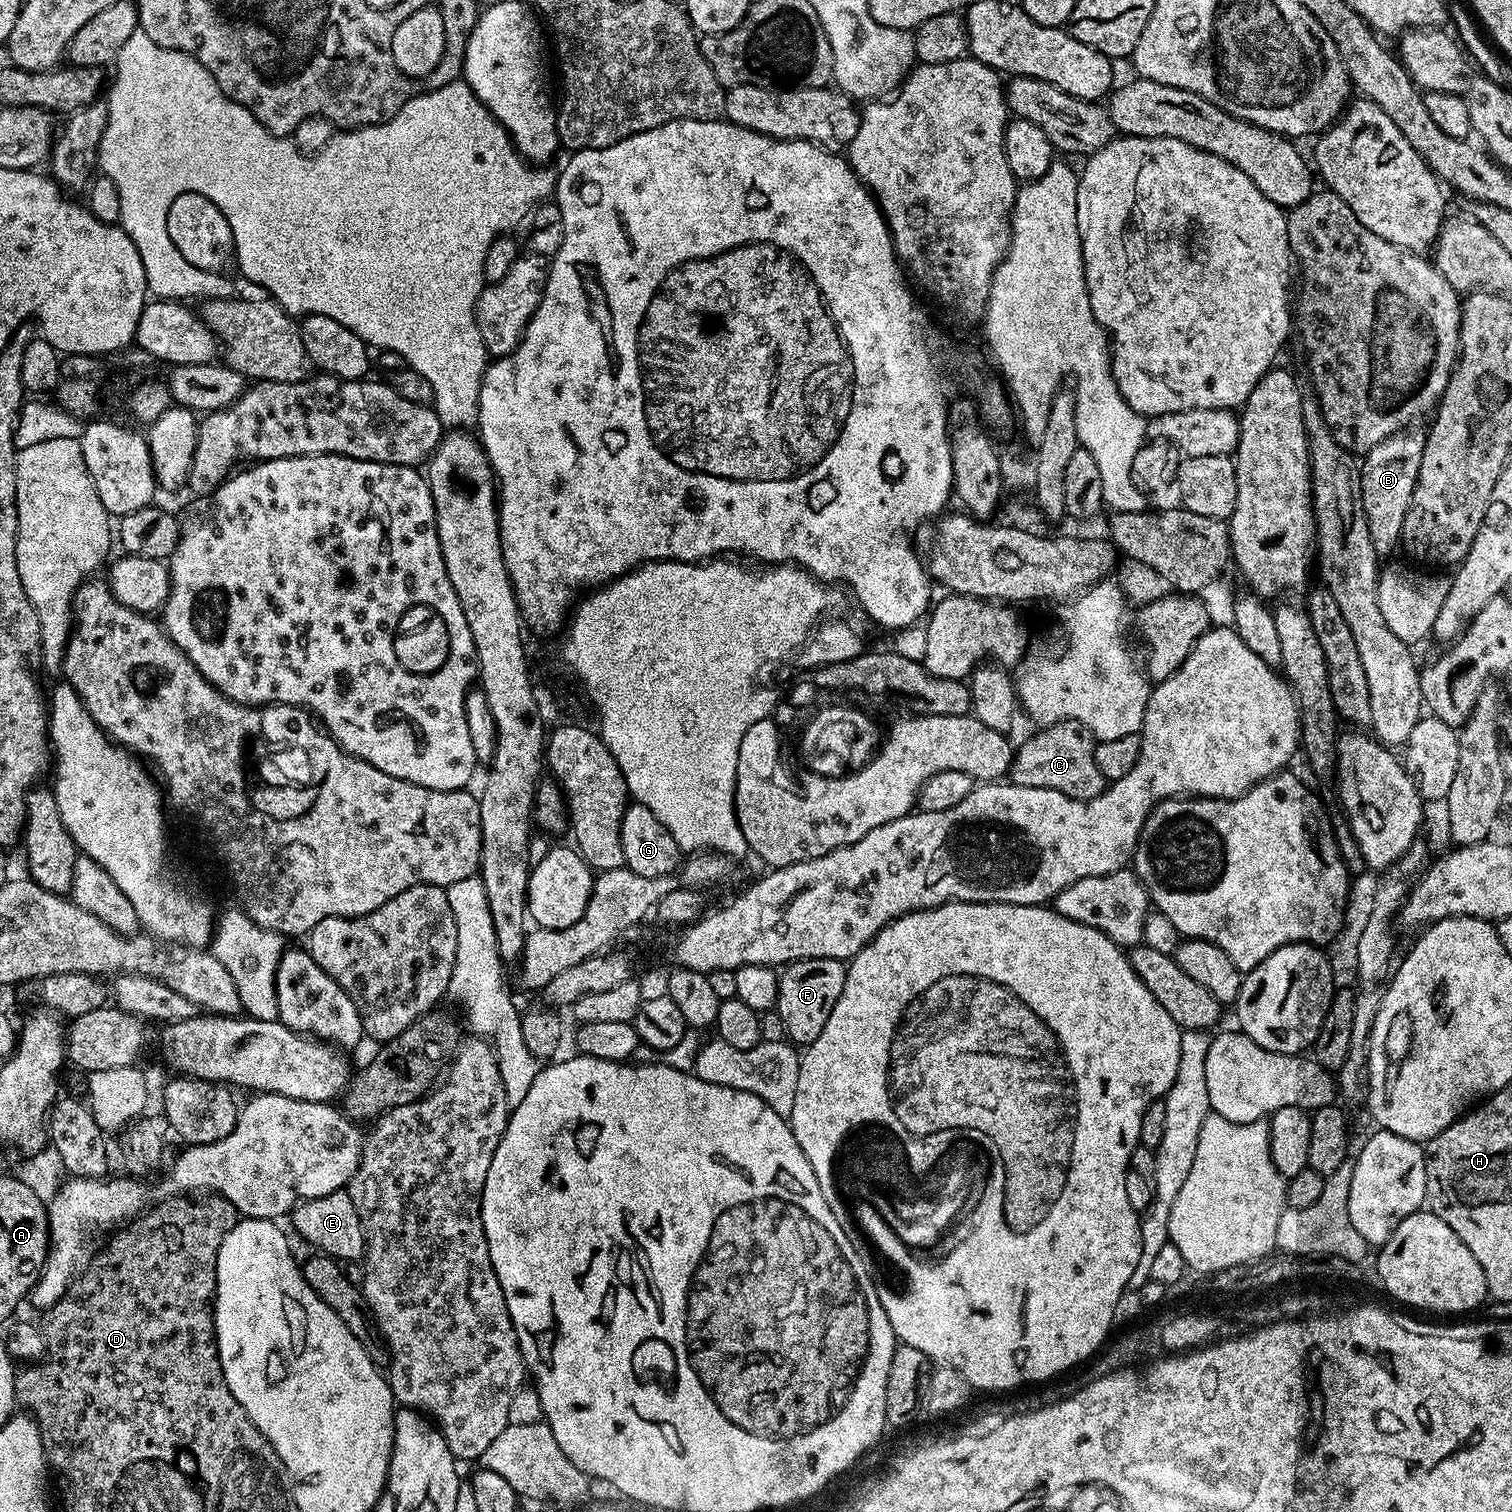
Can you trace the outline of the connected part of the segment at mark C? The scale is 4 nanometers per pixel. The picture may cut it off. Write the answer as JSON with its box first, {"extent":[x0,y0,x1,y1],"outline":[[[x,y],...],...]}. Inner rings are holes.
{"extent":[1010,720,1106,800],"outline":[[[1077,720],[1045,724],[1015,749],[1010,769],[1011,783],[1031,788],[1058,790],[1072,800],[1093,800],[1104,793],[1106,781],[1098,762],[1094,762],[1097,741],[1092,731]]]}

